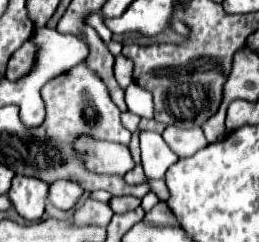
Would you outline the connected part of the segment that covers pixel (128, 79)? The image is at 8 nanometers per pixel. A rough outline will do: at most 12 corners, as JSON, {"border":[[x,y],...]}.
{"border":[[114,57],[114,77],[120,85],[132,83],[132,61]]}

